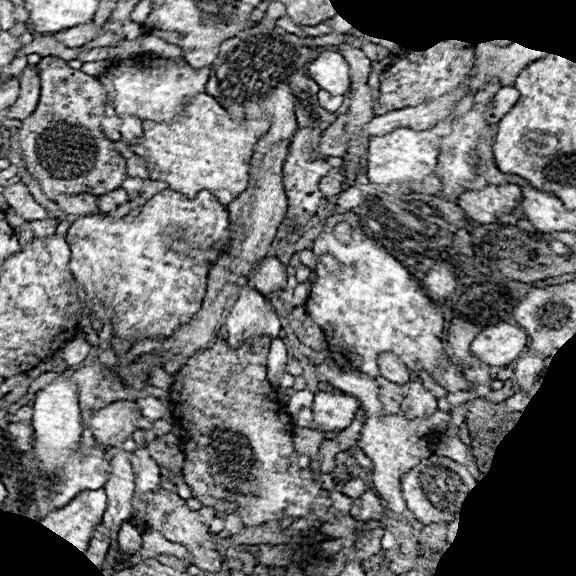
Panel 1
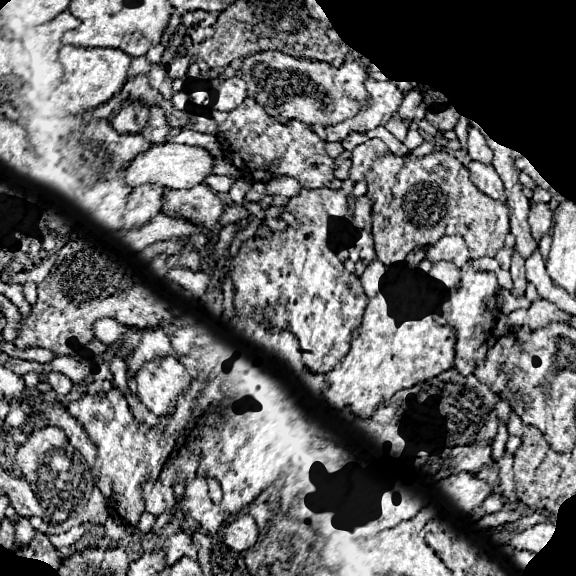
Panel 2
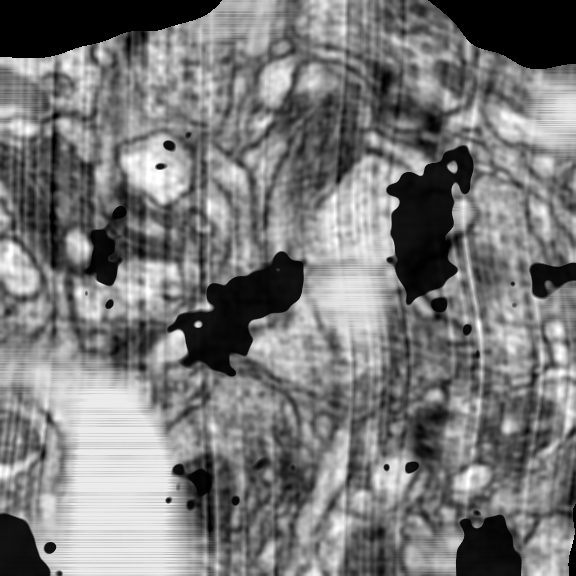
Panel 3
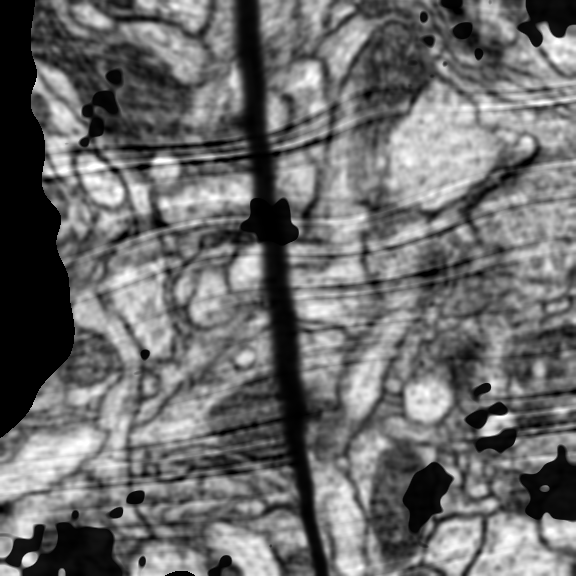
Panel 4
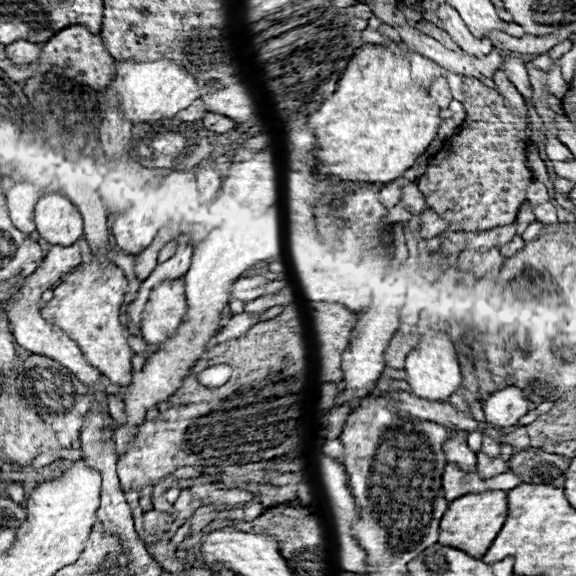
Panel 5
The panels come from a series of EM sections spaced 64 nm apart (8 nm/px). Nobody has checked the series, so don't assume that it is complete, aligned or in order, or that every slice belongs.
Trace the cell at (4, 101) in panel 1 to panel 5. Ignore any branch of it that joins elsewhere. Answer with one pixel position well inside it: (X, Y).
(559, 154)

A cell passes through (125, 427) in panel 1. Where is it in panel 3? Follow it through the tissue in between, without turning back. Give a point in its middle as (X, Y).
(352, 499)

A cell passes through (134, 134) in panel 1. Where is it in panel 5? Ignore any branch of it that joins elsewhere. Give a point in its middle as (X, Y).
(441, 91)

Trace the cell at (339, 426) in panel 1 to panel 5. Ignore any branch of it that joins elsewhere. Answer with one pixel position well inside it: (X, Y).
(165, 306)

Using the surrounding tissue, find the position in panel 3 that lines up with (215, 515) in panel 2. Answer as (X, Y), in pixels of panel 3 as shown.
(83, 284)

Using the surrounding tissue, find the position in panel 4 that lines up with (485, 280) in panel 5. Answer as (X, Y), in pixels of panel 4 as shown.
(523, 326)

